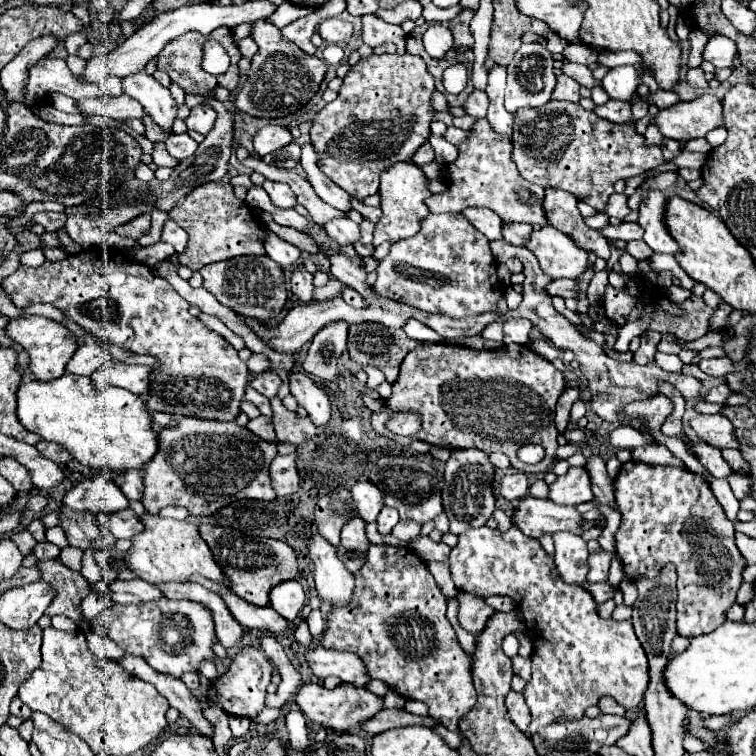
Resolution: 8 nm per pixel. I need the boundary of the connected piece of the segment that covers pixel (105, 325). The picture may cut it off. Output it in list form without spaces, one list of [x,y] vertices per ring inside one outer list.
[[[85,249],[77,255],[71,255],[65,261],[45,261],[39,267],[21,265],[13,275],[5,277],[1,289],[7,293],[15,307],[51,303],[57,309],[61,309],[67,319],[75,321],[87,333],[97,335],[101,341],[109,341],[117,347],[157,357],[161,367],[153,371],[153,389],[147,401],[149,411],[163,411],[169,415],[189,415],[217,421],[231,421],[237,417],[245,385],[251,379],[247,365],[237,357],[237,349],[231,343],[227,343],[225,337],[211,331],[197,317],[193,317],[189,313],[189,303],[173,289],[169,281],[157,277],[147,265],[127,259],[123,251],[115,249],[111,253],[111,249],[107,249],[99,253]]]

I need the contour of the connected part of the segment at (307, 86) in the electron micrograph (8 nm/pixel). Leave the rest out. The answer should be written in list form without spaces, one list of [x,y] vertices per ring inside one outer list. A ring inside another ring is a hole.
[[[269,17],[257,19],[251,25],[251,37],[259,45],[259,53],[251,59],[251,73],[247,75],[247,83],[241,83],[235,93],[235,105],[239,111],[245,111],[253,117],[283,117],[295,113],[319,89],[319,83],[327,71],[327,63],[303,53],[297,45],[287,41],[281,29],[275,27]]]

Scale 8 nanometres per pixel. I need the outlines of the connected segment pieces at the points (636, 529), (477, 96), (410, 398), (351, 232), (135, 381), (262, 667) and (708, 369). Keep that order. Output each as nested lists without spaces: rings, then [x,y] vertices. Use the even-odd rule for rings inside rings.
[[[629,461],[621,467],[621,473],[617,475],[615,479],[615,501],[617,501],[617,507],[619,507],[619,513],[621,513],[621,527],[617,529],[615,533],[615,541],[617,541],[617,555],[619,559],[623,561],[623,567],[625,567],[625,575],[631,577],[631,579],[637,579],[641,575],[645,577],[653,577],[661,567],[665,567],[665,563],[673,563],[677,567],[677,575],[679,575],[679,583],[677,583],[677,593],[679,593],[679,599],[677,599],[677,633],[683,635],[683,637],[697,637],[697,635],[703,635],[703,633],[711,633],[713,629],[717,629],[719,625],[723,625],[727,621],[725,613],[727,609],[735,603],[735,597],[737,597],[737,591],[743,583],[743,569],[745,569],[745,559],[741,557],[737,545],[735,545],[735,529],[733,529],[733,523],[727,519],[723,507],[719,505],[719,501],[715,499],[709,483],[697,475],[697,473],[691,473],[687,469],[677,469],[677,467],[661,467],[661,465],[645,465],[645,463],[637,463],[637,461]]]
[[[473,91],[463,107],[473,117],[485,117],[487,115],[487,107],[489,107],[489,97],[487,97],[485,91]]]
[[[425,343],[421,349],[413,349],[401,363],[401,373],[393,383],[393,395],[387,399],[387,407],[395,411],[415,411],[421,417],[421,431],[409,437],[395,435],[387,429],[389,413],[373,413],[373,429],[401,445],[409,445],[413,439],[427,441],[429,445],[447,447],[447,449],[481,449],[485,453],[501,451],[511,459],[511,465],[525,473],[547,473],[555,465],[557,427],[555,427],[555,405],[561,393],[565,391],[565,377],[557,371],[547,359],[527,349],[527,345],[505,345],[501,349],[469,349],[463,345],[447,343]],[[527,443],[539,443],[545,447],[545,459],[537,465],[523,465],[517,459],[517,449]]]
[[[337,219],[337,221],[329,221],[329,225],[325,225],[325,231],[337,239],[339,245],[353,245],[361,239],[361,231],[359,225],[353,223],[351,219]]]
[[[113,363],[113,365],[103,365],[97,373],[91,375],[91,379],[97,389],[103,389],[105,385],[117,385],[137,395],[147,395],[151,387],[151,371],[153,369],[145,365]]]
[[[245,647],[237,653],[227,673],[215,683],[219,705],[237,717],[257,717],[265,709],[265,697],[267,697],[267,685],[271,679],[271,663],[267,657],[253,647]]]
[[[701,359],[699,367],[711,377],[725,377],[725,373],[731,373],[735,369],[729,359]]]

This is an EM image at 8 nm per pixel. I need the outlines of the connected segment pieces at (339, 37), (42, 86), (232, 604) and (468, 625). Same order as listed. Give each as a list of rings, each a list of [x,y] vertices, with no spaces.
[[[333,17],[333,19],[325,19],[317,33],[327,41],[327,43],[345,43],[351,39],[353,35],[353,25],[349,21],[343,21],[339,17]]]
[[[41,59],[33,69],[29,69],[29,79],[25,85],[25,105],[35,105],[49,91],[63,93],[75,101],[81,99],[99,99],[107,97],[95,83],[87,83],[77,79],[65,59]]]
[[[193,577],[193,579],[197,583],[201,583],[203,587],[207,587],[209,591],[221,595],[225,599],[225,603],[229,605],[229,611],[233,613],[233,617],[237,617],[237,621],[241,621],[241,625],[245,625],[247,629],[271,631],[275,635],[287,633],[289,623],[281,615],[277,615],[277,611],[273,607],[257,607],[249,601],[243,601],[239,595],[231,593],[231,589],[227,585],[219,585],[205,577]]]
[[[459,591],[455,599],[459,601],[459,615],[457,615],[459,625],[467,633],[473,633],[473,635],[481,633],[481,629],[485,627],[487,619],[493,613],[493,607],[489,607],[481,597],[465,593],[465,591]]]

